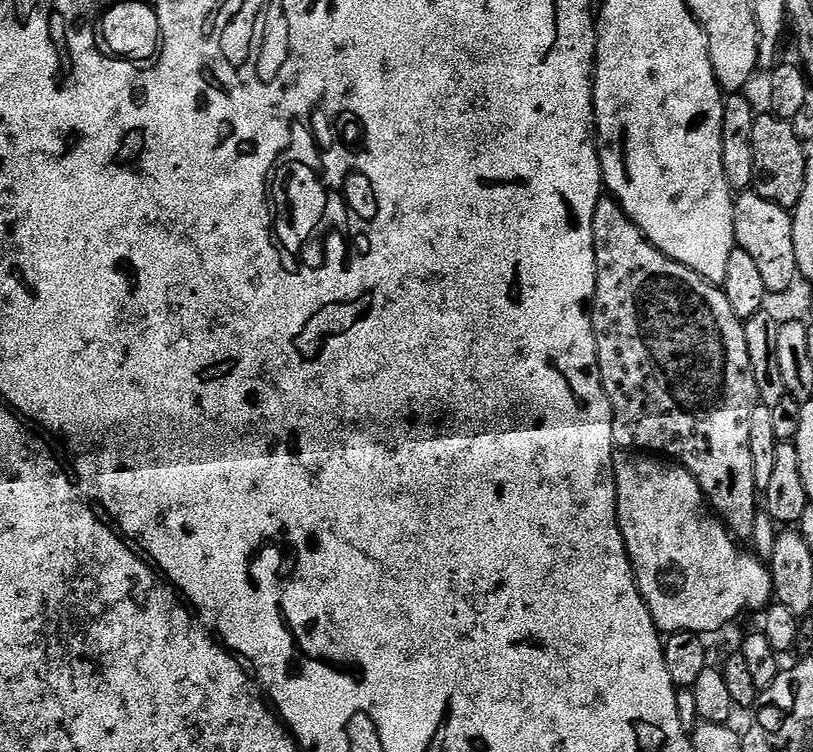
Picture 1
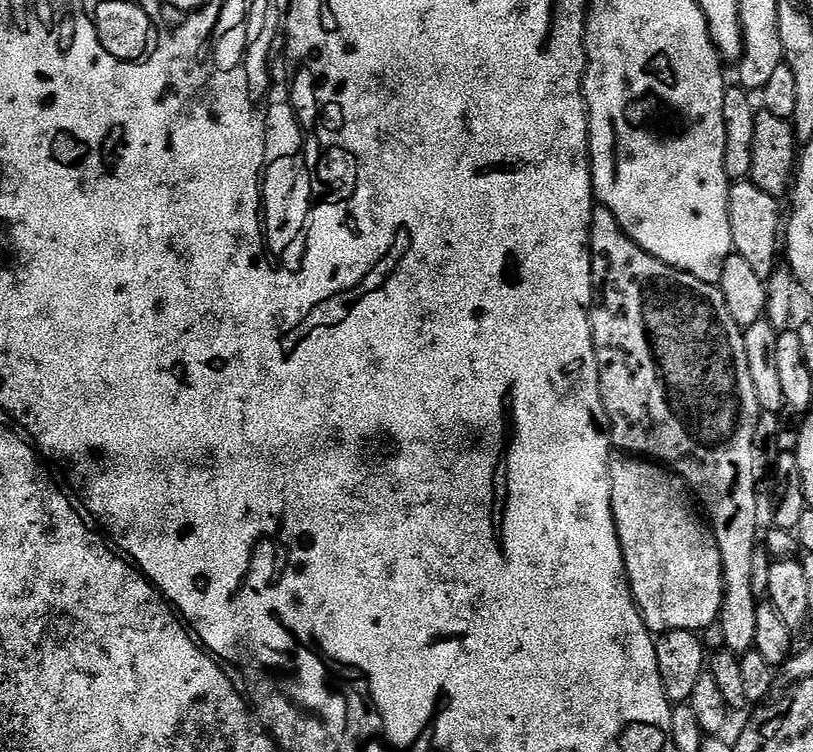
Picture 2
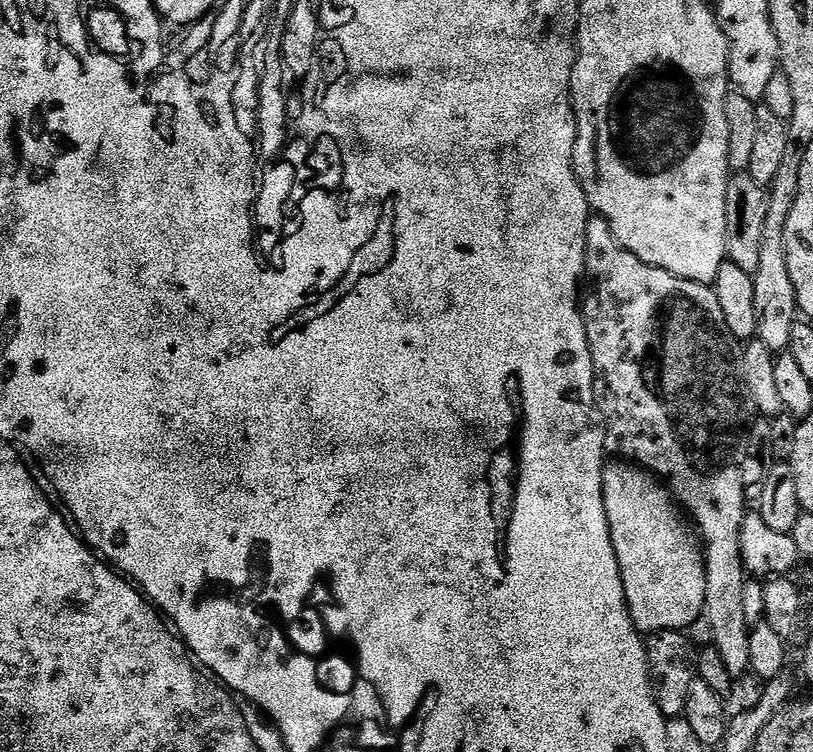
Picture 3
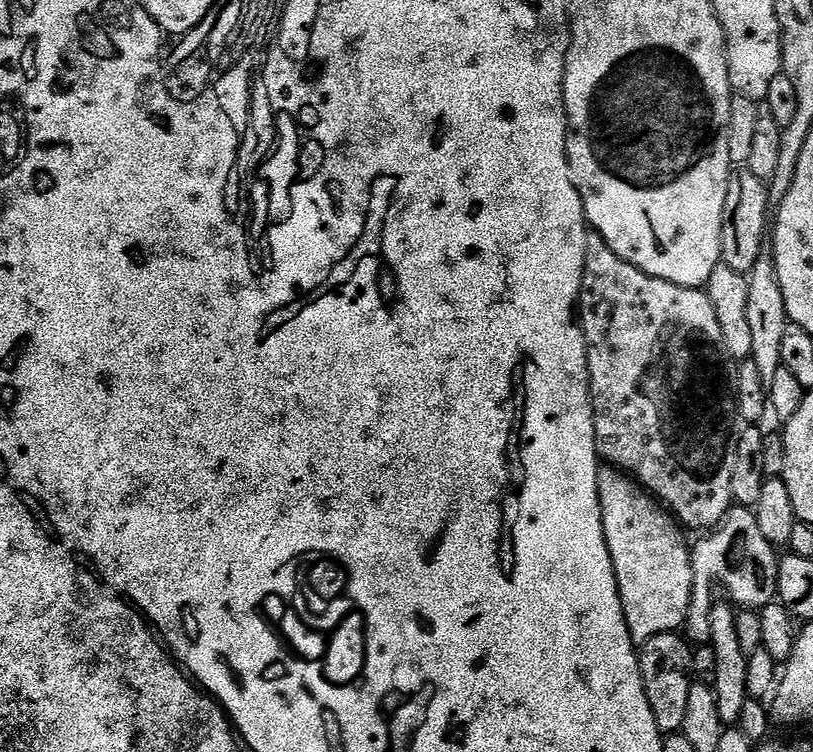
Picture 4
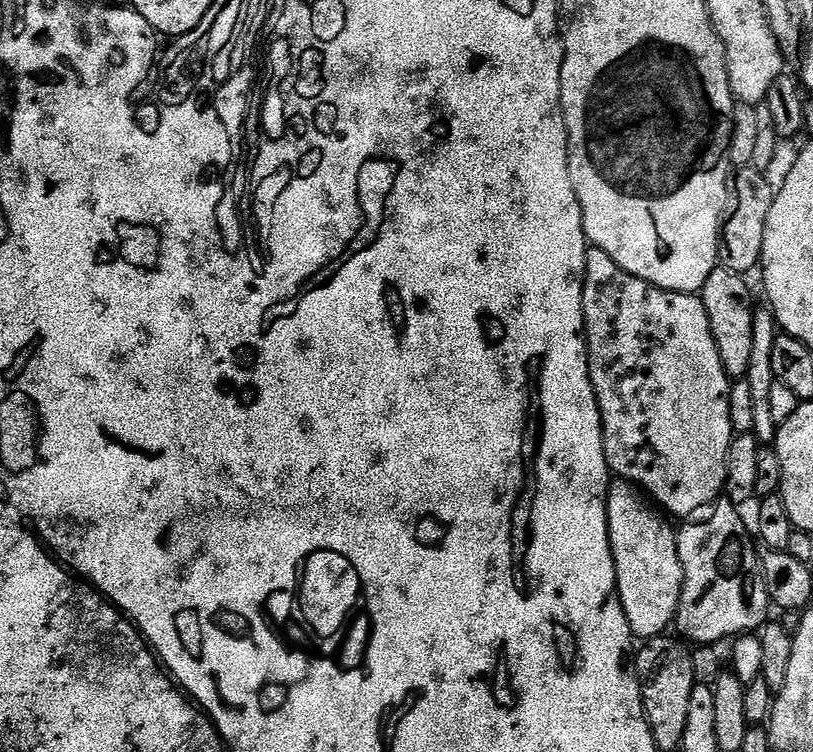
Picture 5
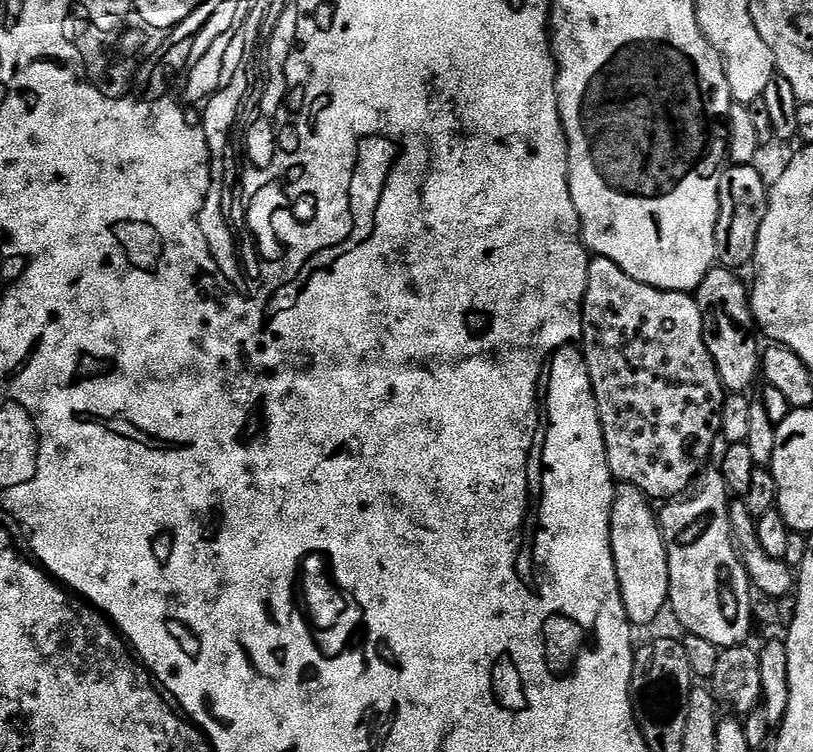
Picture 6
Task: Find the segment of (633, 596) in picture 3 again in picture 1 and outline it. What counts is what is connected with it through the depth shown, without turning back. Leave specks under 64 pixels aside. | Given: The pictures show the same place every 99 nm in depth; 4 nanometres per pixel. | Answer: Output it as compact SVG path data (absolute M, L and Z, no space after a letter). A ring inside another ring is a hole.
M635 450L613 451L616 475L616 517L620 533L632 559L636 585L661 633L694 632L709 634L736 620L747 608L767 609L773 603L769 565L751 551L740 552L737 541L723 520L710 511L700 483L681 464L641 454Z

